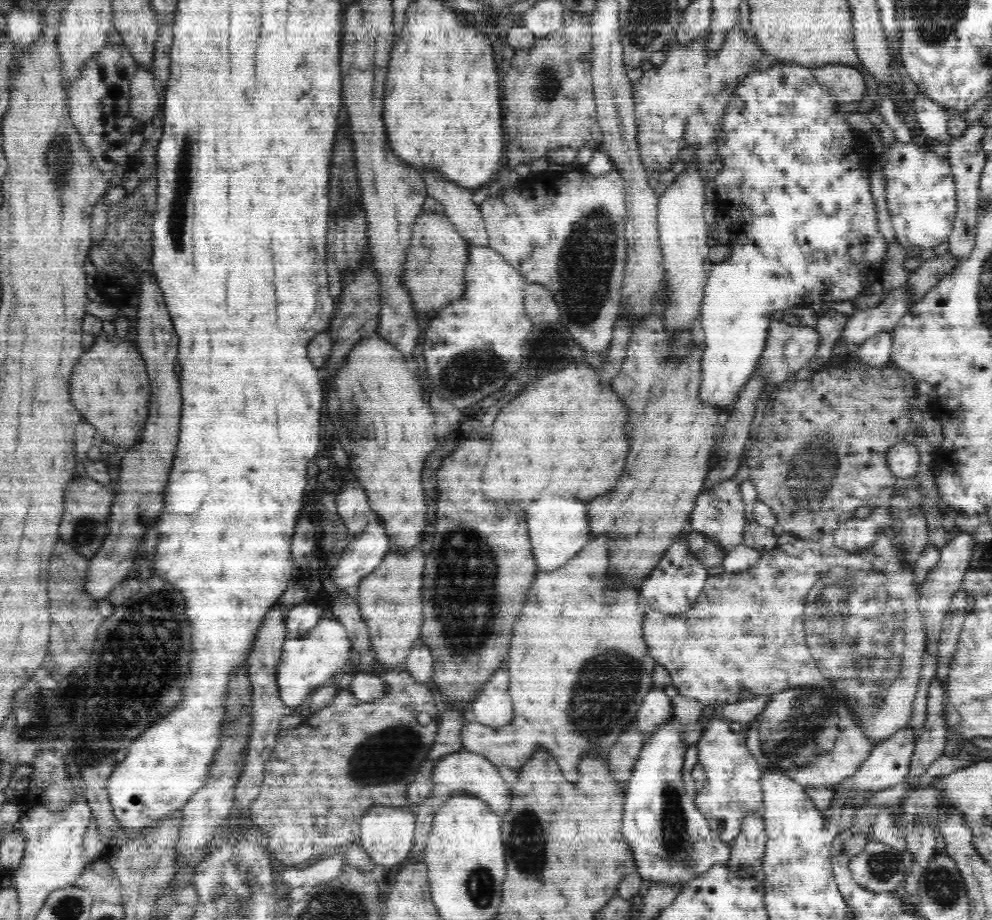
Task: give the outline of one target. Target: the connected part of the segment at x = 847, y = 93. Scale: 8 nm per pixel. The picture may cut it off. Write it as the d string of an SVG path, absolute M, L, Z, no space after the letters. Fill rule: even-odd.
M824 64L813 67L815 79L831 89L840 102L857 102L866 94L866 84L857 67L844 64Z

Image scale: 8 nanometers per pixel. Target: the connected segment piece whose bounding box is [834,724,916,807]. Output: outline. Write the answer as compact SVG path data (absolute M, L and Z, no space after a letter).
M909 726L904 731L895 733L890 739L884 742L880 742L878 746L875 746L870 753L870 756L863 762L862 766L856 771L856 774L849 776L847 779L840 781L836 786L834 792L835 804L837 806L846 807L853 805L852 801L847 802L849 799L856 798L858 794L864 793L876 793L886 788L891 788L905 782L906 775L909 771L911 758L915 749L914 731Z

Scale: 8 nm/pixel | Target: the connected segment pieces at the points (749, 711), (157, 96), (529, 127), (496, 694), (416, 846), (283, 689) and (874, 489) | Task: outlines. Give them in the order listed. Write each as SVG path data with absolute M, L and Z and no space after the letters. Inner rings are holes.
M752 695L747 700L736 699L732 702L728 702L722 707L718 707L716 711L718 711L719 716L728 723L749 724L757 720L757 717L761 714L760 712L768 706L768 700L770 699L770 695Z
M137 66L131 80L131 115L140 123L148 123L158 113L162 102L162 90L156 84L152 71Z
M565 9L564 24L560 30L548 34L548 36L535 36L534 44L528 48L515 51L512 68L504 76L504 104L508 110L508 116L504 118L508 144L506 144L506 156L510 160L510 166L516 166L520 162L532 162L536 158L546 156L548 150L570 146L579 149L580 146L601 146L603 132L601 131L595 94L593 93L593 82L591 77L591 50L592 32L591 21L584 15Z
M504 664L504 668L496 670L496 676L488 680L483 691L472 703L473 720L494 729L503 728L513 720L508 680L508 664Z
M466 750L448 753L446 756L438 759L428 779L434 785L432 794L428 796L428 800L424 800L424 802L414 808L416 828L414 828L412 850L409 853L411 860L420 860L431 831L433 817L437 809L448 801L452 795L466 793L476 796L478 799L484 800L484 803L488 803L494 814L501 818L508 812L512 802L513 788L508 786L507 782L504 782L503 777L500 776L499 769L495 767L493 762L484 758L480 753L468 752Z
M324 618L306 636L286 638L281 649L281 660L277 665L277 687L280 699L288 708L300 706L314 690L324 687L329 679L343 673L354 660L346 627L338 619Z
M848 362L846 370L844 368L828 368L826 370L818 370L805 380L787 381L778 386L777 389L768 394L767 400L763 403L764 416L760 424L759 433L756 442L751 446L749 452L745 454L746 464L749 468L749 480L753 483L757 490L757 500L763 501L776 514L777 523L780 524L783 532L793 534L796 539L804 539L807 541L820 542L824 534L832 534L844 520L854 517L854 511L860 506L870 506L870 508L878 508L880 504L888 504L890 496L896 493L896 477L891 473L887 464L887 453L892 446L896 446L898 442L907 440L911 437L911 430L908 426L912 425L912 408L916 407L918 393L916 393L916 380L912 377L907 378L906 371L898 368L896 364L888 362L883 367L872 365L870 370L860 370L858 364ZM824 490L832 490L834 496L824 496Z

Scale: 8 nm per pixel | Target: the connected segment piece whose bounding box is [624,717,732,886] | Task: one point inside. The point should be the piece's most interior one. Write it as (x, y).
(672, 841)

